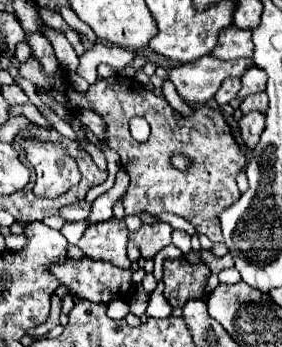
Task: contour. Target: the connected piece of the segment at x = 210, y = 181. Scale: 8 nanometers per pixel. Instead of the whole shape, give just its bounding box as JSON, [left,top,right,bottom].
[19,57,247,243]

